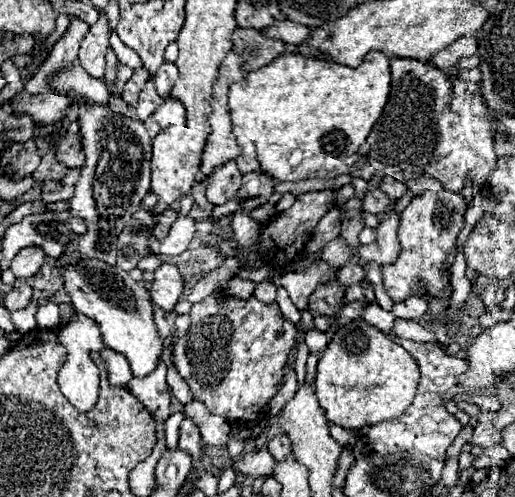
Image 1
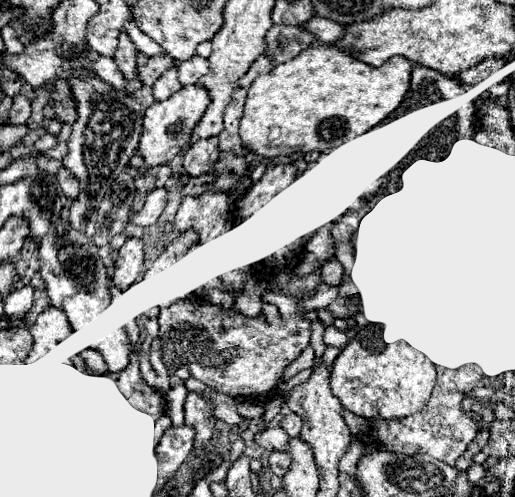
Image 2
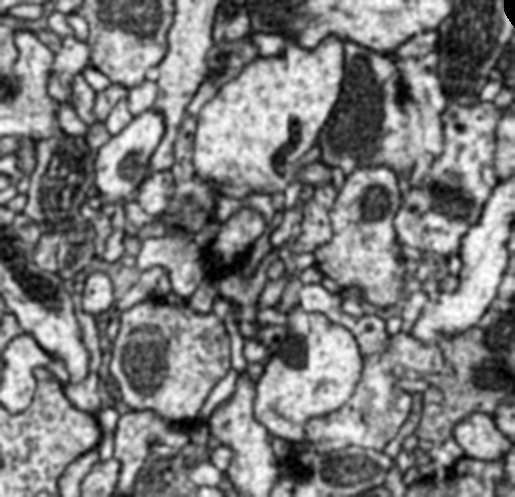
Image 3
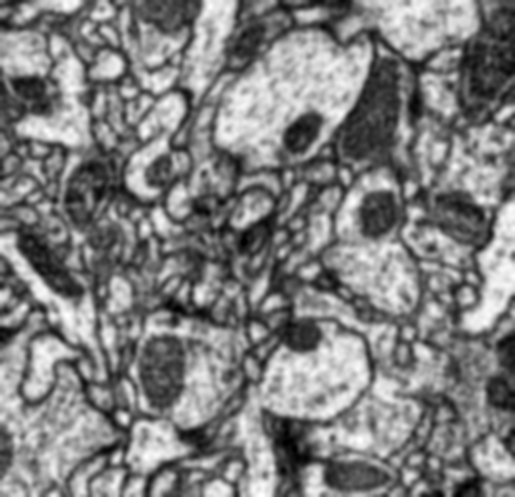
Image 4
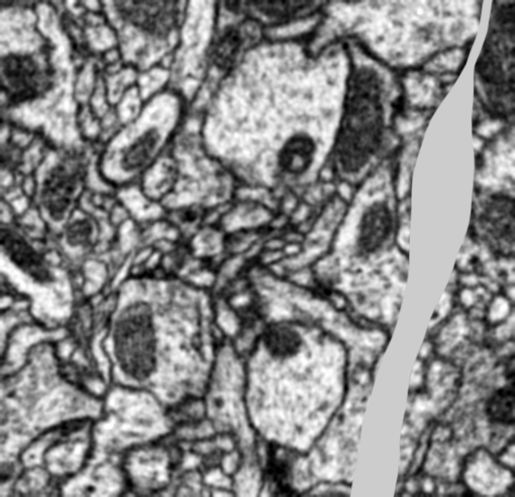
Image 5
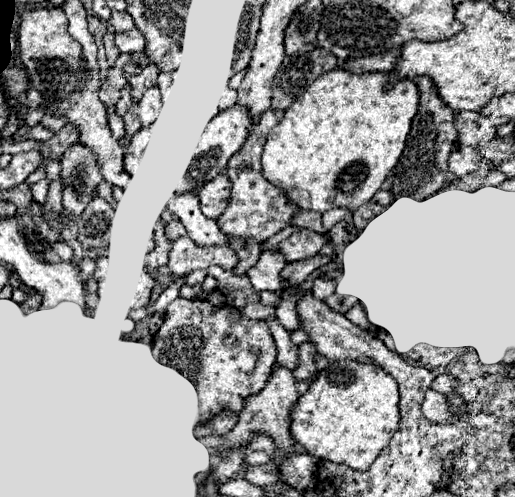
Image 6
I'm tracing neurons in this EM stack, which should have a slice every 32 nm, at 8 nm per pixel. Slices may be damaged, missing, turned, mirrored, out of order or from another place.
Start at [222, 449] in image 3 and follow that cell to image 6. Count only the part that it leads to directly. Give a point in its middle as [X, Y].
[263, 475]

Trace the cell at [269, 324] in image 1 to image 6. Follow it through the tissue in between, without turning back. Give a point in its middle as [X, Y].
[203, 360]

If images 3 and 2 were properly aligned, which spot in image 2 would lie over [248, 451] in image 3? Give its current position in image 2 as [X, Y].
[320, 420]

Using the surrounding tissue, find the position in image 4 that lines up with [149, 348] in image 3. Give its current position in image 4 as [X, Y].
[166, 361]

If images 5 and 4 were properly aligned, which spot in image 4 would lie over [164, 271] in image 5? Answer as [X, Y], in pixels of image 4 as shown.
[195, 305]

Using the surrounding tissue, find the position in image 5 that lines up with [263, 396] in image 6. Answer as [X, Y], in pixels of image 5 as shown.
[214, 368]

